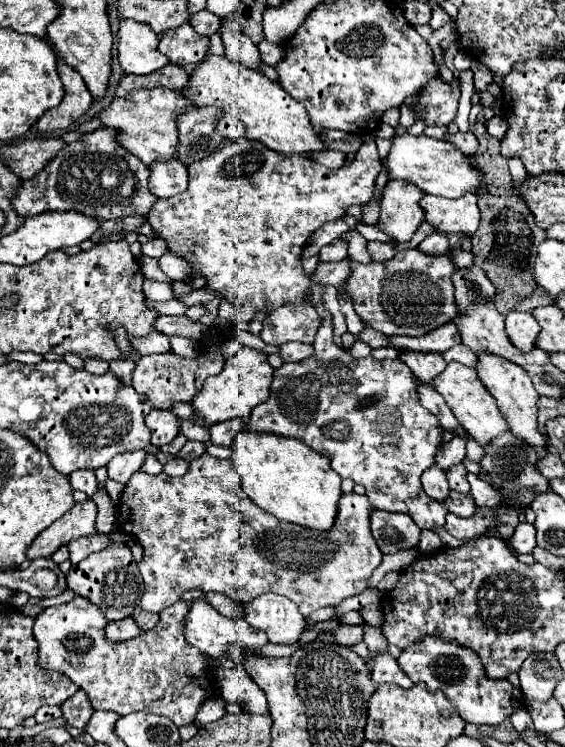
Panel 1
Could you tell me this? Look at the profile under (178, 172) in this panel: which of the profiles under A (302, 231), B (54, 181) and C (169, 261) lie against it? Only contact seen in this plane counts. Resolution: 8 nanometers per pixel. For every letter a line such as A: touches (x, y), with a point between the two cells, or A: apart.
A: touches (181, 191)
B: touches (148, 184)
C: apart

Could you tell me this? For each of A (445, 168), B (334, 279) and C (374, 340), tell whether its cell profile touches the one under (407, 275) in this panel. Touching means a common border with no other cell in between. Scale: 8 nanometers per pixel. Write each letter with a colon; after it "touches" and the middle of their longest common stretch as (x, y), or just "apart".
A: apart
B: touches (349, 274)
C: touches (376, 330)

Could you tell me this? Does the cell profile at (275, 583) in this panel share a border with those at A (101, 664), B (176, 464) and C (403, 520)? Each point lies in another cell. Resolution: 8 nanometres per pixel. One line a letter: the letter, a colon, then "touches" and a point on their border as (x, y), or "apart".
A: touches (170, 605)
B: touches (177, 476)
C: touches (373, 535)

